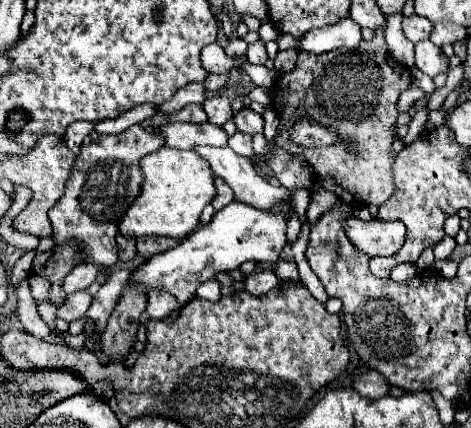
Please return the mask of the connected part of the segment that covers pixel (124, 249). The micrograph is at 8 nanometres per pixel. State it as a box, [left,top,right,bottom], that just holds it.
[117,236,137,262]

